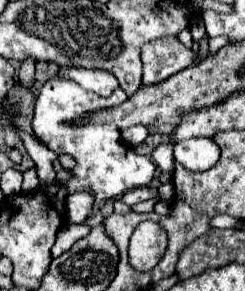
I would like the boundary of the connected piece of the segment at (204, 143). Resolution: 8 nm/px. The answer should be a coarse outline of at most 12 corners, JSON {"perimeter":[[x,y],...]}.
{"perimeter":[[211,138],[175,144],[175,160],[205,172],[219,160]]}

